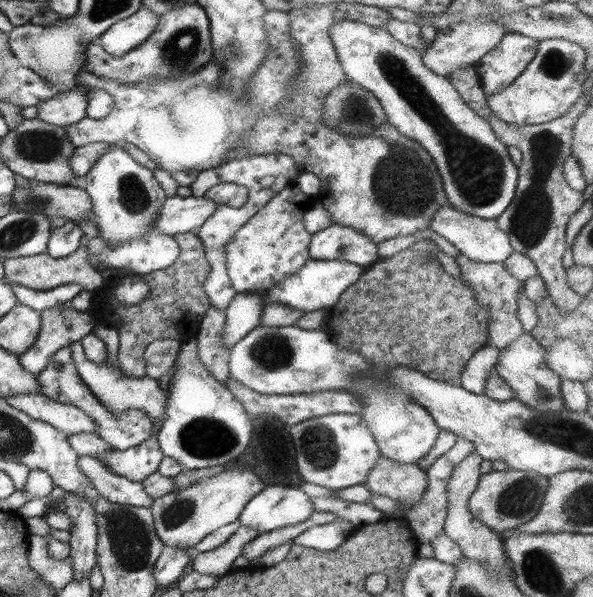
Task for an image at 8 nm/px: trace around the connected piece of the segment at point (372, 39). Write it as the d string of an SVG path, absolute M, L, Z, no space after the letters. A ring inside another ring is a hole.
M341 19L338 23L330 25L328 34L347 80L372 93L380 101L388 124L392 124L401 136L417 143L431 156L441 179L446 202L455 210L469 216L484 220L498 218L513 200L517 184L517 167L511 162L507 147L491 132L490 124L462 101L450 80L428 70L418 50L399 43L385 28L372 27L362 21Z

